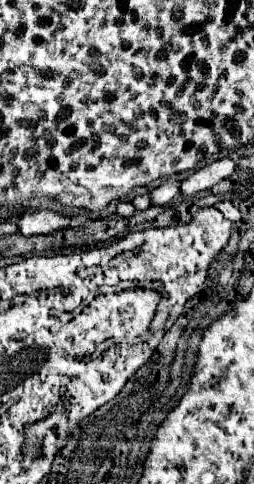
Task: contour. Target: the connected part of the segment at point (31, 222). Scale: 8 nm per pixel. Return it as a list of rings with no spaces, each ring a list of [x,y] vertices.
[[[26,212],[18,222],[18,230],[24,236],[34,236],[34,234],[48,234],[52,230],[66,228],[68,224],[70,218],[58,212]]]

